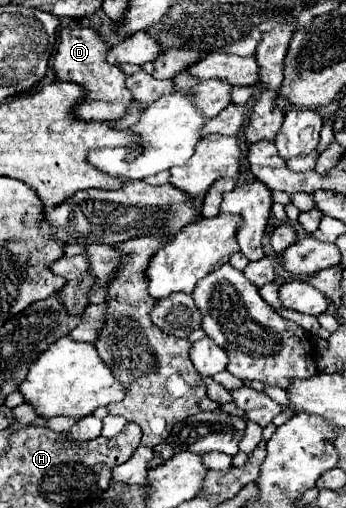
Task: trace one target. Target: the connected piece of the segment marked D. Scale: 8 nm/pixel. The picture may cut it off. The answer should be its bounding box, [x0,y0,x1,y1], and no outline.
[53,28,133,120]

